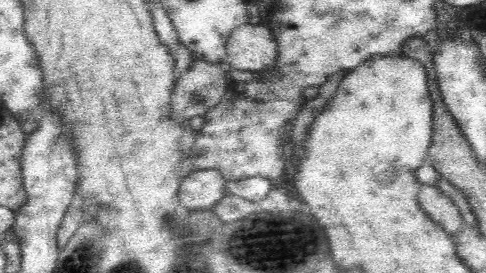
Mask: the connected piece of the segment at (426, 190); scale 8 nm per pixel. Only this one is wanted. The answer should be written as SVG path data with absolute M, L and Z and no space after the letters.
M420 184L417 195L420 209L424 210L444 231L447 231L451 236L460 231L463 222L462 215L453 200L446 196L436 184L432 186Z

